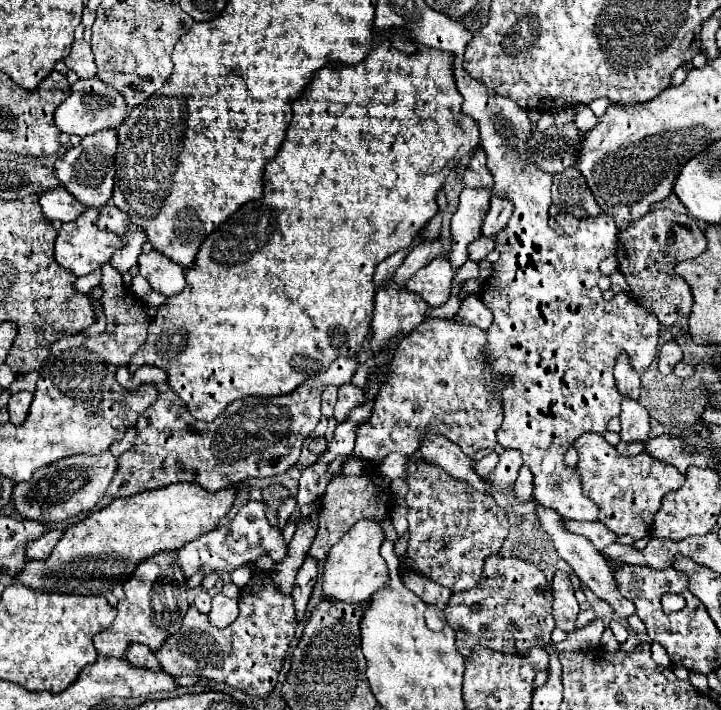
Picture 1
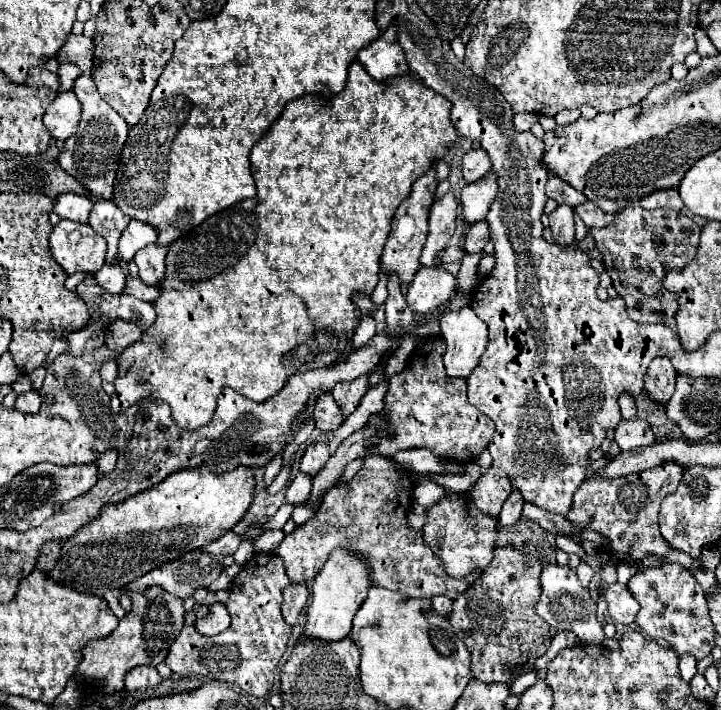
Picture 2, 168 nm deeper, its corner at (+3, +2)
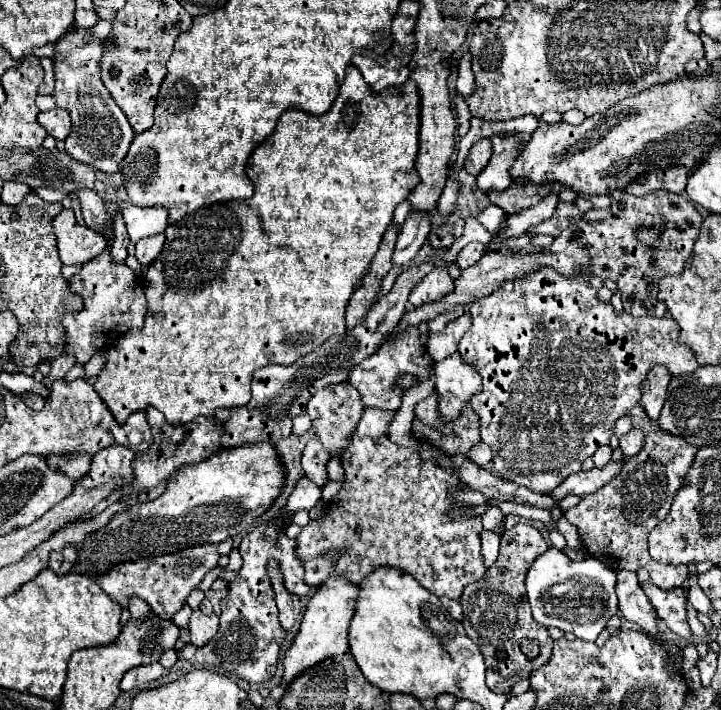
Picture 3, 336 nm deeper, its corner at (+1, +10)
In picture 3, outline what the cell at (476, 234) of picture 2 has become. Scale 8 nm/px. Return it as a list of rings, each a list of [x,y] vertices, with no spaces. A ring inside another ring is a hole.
[[[471,242],[459,252],[457,264],[459,264],[459,268],[467,268],[467,266],[475,264],[483,254],[485,254],[485,246],[481,242]]]

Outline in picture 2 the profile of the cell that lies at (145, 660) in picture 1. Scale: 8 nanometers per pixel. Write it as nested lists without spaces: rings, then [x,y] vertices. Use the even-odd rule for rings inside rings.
[[[137,666],[135,670],[131,670],[125,678],[125,690],[133,692],[139,688],[155,688],[161,682],[161,676],[155,668],[151,666]]]

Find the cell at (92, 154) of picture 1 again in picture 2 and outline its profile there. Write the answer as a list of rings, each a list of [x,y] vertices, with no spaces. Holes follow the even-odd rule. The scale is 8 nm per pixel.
[[[91,72],[77,76],[71,90],[75,92],[75,96],[81,102],[81,118],[79,118],[77,132],[69,140],[65,140],[65,146],[59,152],[57,162],[63,166],[63,170],[67,170],[73,178],[79,178],[79,182],[83,182],[83,186],[87,186],[91,190],[91,198],[109,200],[113,196],[113,182],[115,182],[115,174],[117,174],[119,154],[121,154],[123,144],[127,140],[129,126],[99,96],[97,86],[91,78]]]

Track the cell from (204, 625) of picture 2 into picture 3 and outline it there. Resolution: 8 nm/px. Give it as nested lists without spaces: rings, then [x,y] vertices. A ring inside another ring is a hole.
[[[193,610],[189,620],[191,642],[195,646],[207,644],[219,630],[219,616],[217,614],[203,614],[201,610]]]

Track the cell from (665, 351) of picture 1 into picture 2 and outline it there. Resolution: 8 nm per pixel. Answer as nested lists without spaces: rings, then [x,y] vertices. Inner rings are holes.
[[[655,358],[645,374],[645,394],[659,406],[665,406],[675,390],[675,370],[669,358]]]

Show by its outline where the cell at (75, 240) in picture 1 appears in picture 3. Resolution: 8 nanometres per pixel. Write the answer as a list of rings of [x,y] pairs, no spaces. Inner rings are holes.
[[[71,208],[55,216],[53,226],[61,262],[67,266],[85,264],[107,248],[107,240],[99,232],[87,228],[85,224],[79,224]]]

